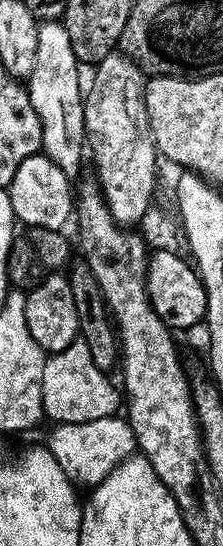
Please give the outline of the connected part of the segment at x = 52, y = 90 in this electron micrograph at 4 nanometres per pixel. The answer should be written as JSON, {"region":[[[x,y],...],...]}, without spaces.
{"region":[[[60,21],[42,22],[37,27],[37,47],[35,48],[35,68],[27,80],[29,99],[41,121],[41,144],[45,157],[52,160],[69,179],[76,179],[81,170],[81,150],[86,149],[85,104],[83,86],[81,90],[81,74],[75,52],[71,52],[71,39],[67,36],[67,28]]]}

